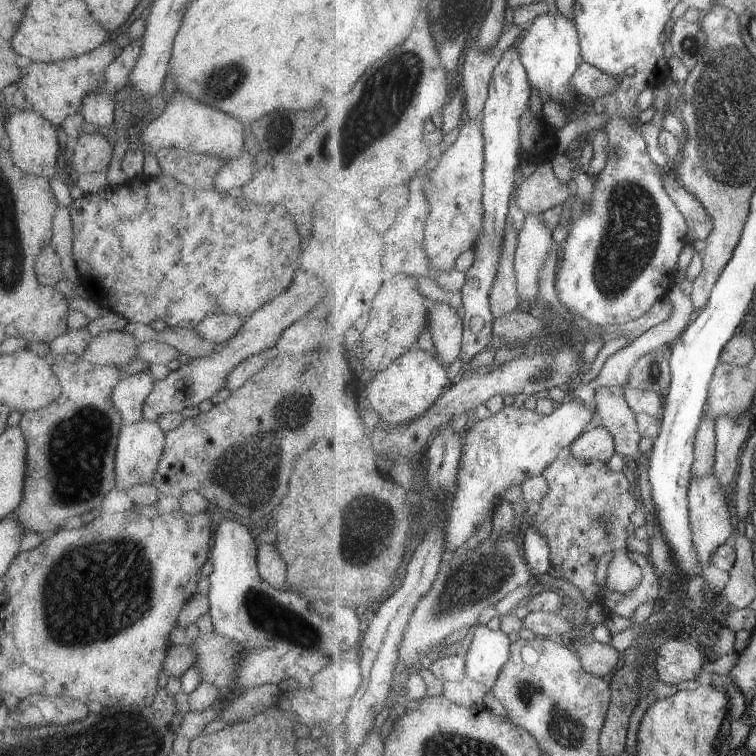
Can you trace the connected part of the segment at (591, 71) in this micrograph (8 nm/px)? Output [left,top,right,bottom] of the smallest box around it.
[572,61,620,99]

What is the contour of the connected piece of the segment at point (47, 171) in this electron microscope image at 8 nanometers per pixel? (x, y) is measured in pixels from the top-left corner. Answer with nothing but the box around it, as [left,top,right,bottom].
[4,109,61,179]

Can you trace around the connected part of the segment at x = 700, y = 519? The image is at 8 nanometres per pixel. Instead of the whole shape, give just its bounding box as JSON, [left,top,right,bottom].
[690,472,735,569]

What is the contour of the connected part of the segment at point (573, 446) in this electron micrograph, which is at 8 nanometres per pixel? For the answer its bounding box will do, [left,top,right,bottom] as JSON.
[569,425,616,462]

